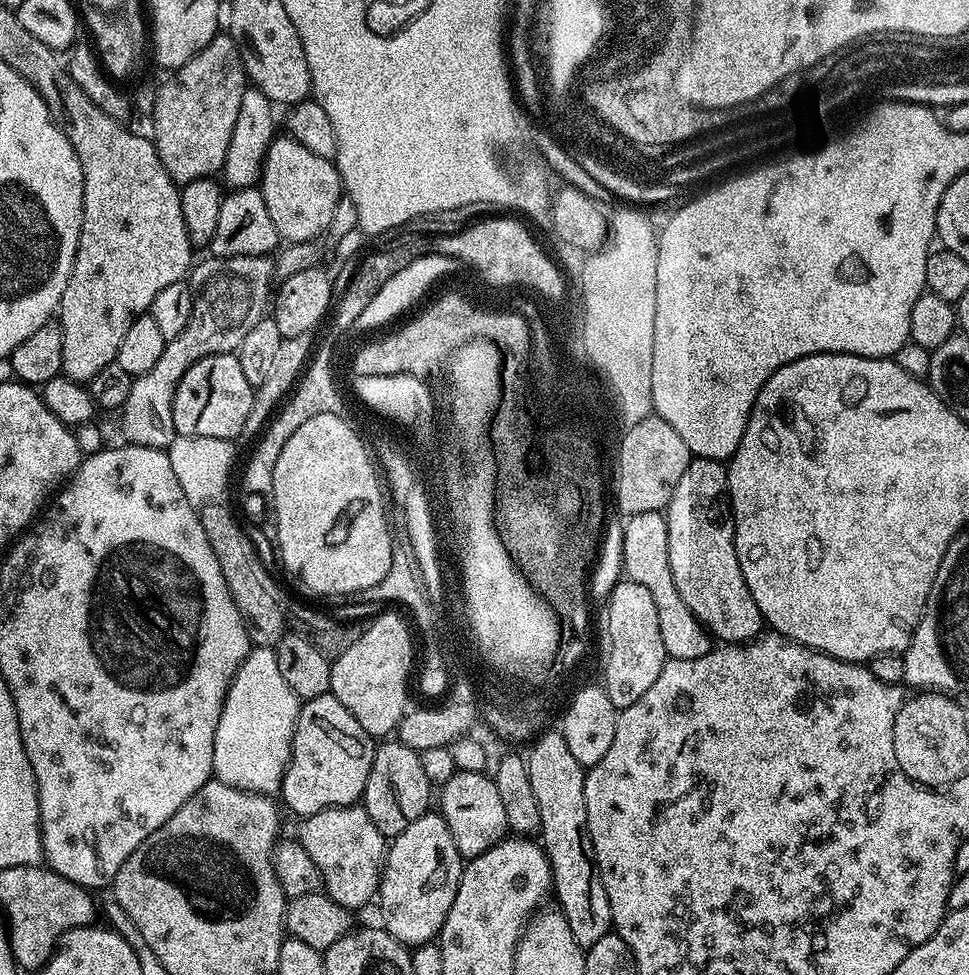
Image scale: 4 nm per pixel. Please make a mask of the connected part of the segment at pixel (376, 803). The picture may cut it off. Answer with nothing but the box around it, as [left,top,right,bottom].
[362,742,434,838]

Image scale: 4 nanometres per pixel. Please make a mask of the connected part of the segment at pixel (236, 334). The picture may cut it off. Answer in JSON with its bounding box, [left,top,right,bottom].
[119,256,274,450]

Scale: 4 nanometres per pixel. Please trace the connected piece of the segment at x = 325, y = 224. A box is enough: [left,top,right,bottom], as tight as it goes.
[258,135,342,244]

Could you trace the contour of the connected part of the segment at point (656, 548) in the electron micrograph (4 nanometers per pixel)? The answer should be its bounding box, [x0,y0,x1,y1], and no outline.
[622,511,714,660]

